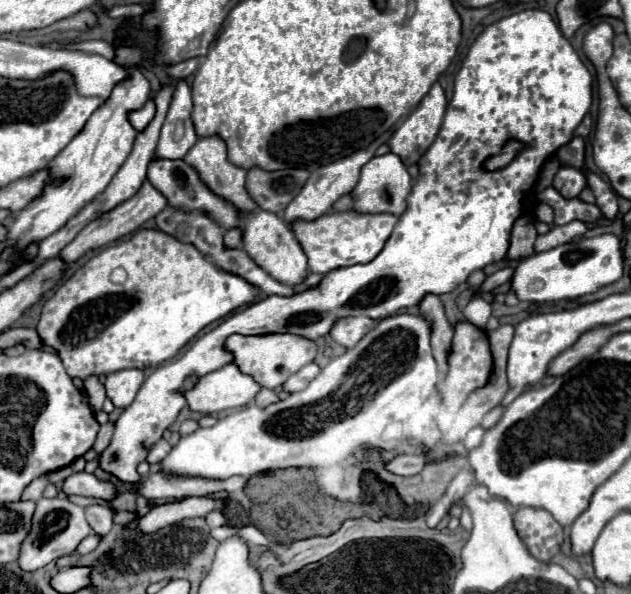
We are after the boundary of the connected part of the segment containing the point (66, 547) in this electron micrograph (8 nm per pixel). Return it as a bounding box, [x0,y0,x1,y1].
[17,498,91,572]

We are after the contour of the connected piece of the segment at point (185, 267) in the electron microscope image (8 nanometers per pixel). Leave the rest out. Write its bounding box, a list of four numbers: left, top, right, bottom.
[37,228,257,380]

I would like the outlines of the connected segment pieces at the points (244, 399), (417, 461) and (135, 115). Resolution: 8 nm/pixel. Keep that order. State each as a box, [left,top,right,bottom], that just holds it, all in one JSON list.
[[185,364,261,414],[387,456,425,476],[127,98,155,132]]

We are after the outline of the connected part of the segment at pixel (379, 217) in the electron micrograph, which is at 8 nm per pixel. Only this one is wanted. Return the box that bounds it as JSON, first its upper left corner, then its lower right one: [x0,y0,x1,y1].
[291,210,397,274]

